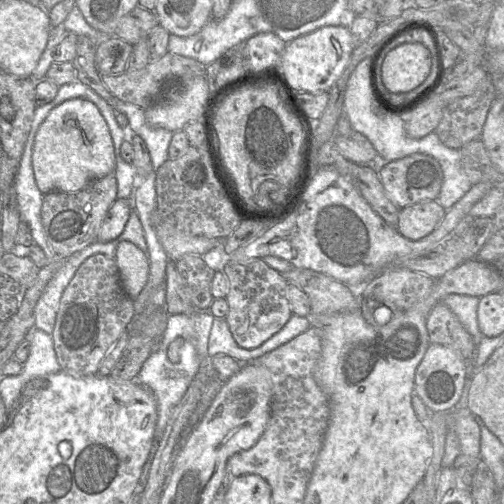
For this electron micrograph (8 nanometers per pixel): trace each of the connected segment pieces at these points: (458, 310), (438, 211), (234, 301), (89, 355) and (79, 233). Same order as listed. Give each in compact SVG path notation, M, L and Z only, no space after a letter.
M448 294L441 302L456 315L465 329L470 333L478 347L484 337L478 325L477 310L480 298L464 294Z
M437 200L419 202L399 210L397 230L409 240L420 240L433 232L446 213Z
M227 257L222 271L229 281L229 290L225 297L229 305L226 322L240 347L254 349L280 331L292 316L285 294L288 282L261 258L236 262Z
M103 254L89 257L66 287L51 334L61 372L71 376L98 373L99 366L134 317L134 303L121 285L116 260Z
M114 174L106 175L73 192L50 192L44 195L41 218L48 244L61 259L98 241L105 216L117 199L117 180Z

